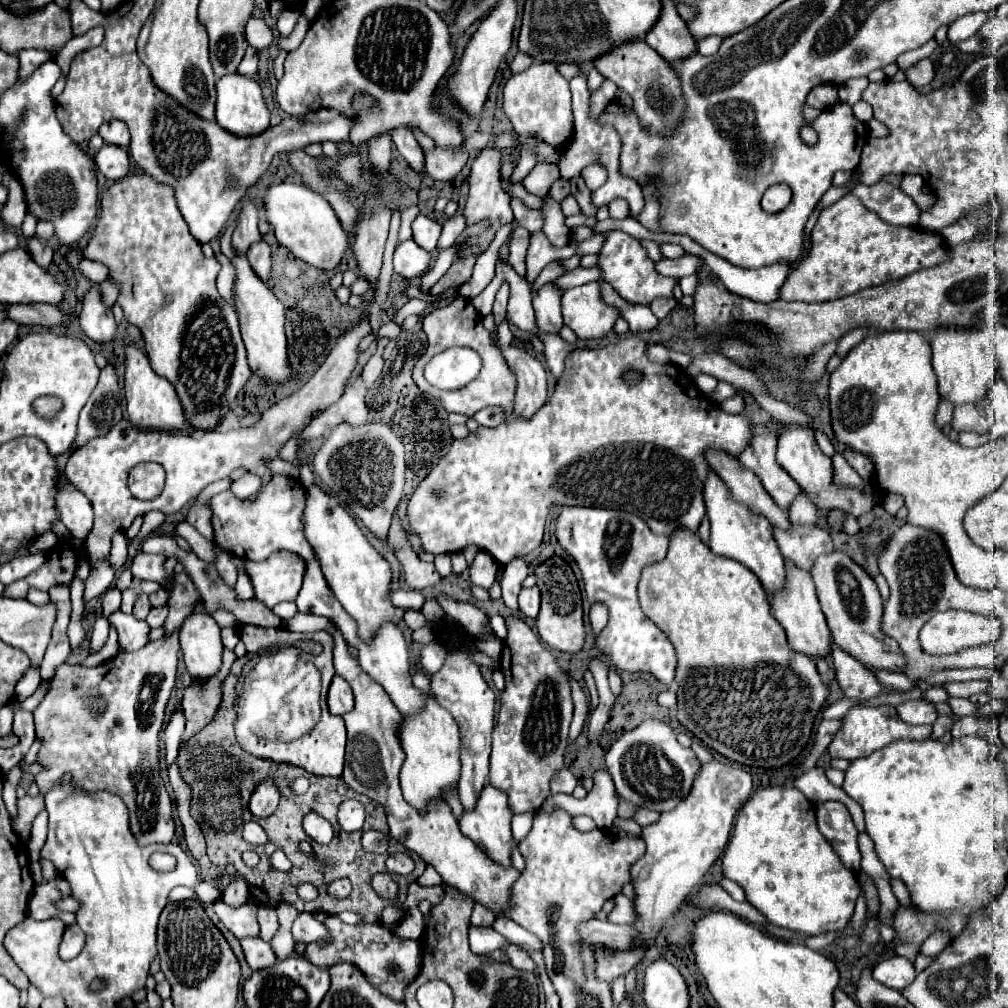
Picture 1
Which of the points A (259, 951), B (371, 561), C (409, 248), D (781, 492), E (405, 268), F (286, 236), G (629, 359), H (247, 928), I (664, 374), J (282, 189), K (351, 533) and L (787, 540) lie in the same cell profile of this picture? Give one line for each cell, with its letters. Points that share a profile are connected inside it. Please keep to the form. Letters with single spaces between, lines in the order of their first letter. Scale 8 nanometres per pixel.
A
B K
C E
D
F J
G I
H
L

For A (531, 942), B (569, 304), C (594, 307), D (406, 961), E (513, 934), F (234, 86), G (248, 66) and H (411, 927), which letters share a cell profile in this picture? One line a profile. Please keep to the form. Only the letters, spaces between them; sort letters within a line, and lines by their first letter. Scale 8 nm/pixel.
A E
B C
D
F
G
H

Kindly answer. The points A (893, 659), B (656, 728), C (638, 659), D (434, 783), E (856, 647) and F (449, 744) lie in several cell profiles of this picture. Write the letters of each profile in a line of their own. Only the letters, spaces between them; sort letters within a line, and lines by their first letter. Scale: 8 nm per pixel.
A E
B
C
D F

